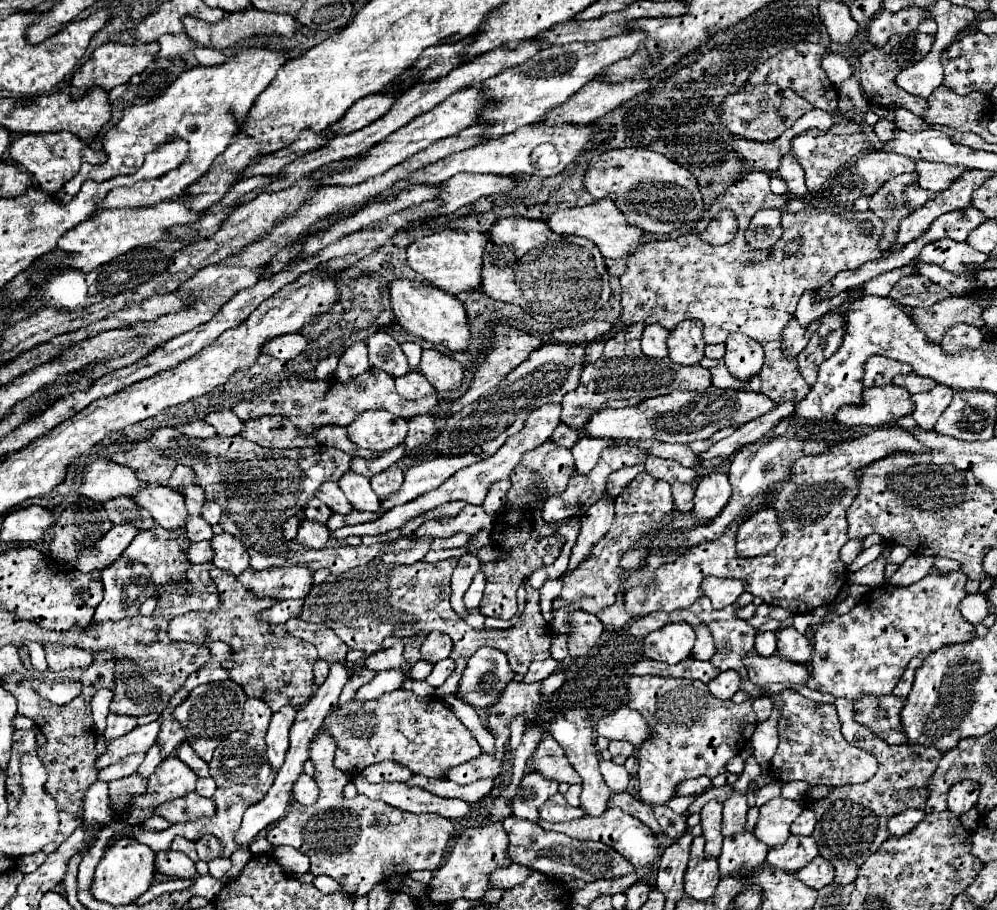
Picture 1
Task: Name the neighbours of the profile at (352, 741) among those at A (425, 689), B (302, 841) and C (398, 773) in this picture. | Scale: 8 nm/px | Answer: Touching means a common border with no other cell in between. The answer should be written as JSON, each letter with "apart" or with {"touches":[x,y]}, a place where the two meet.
{"A":{"touches":[415,693]},"B":{"touches":[334,753]},"C":{"touches":[393,760]}}

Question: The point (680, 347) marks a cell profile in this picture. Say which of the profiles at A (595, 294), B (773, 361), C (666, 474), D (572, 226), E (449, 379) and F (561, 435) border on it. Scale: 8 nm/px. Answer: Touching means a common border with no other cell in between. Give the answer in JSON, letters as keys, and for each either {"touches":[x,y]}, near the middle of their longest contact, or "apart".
{"A":"apart","B":{"touches":[693,319]},"C":"apart","D":"apart","E":"apart","F":"apart"}

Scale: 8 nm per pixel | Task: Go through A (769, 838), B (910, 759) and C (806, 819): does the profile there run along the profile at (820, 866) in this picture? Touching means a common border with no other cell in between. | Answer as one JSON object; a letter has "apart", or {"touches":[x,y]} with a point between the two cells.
{"A":"apart","B":{"touches":[831,864]},"C":"apart"}

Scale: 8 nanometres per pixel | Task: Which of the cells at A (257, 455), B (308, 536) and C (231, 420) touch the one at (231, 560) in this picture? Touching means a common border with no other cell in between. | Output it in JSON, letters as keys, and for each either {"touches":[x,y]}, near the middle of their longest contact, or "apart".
{"A":{"touches":[242,545]},"B":"apart","C":"apart"}

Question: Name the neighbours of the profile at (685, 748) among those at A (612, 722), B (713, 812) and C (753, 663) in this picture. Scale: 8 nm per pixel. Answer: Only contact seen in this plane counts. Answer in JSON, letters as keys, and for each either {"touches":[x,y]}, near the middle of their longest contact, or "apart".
{"A":{"touches":[644,718]},"B":"apart","C":"apart"}

